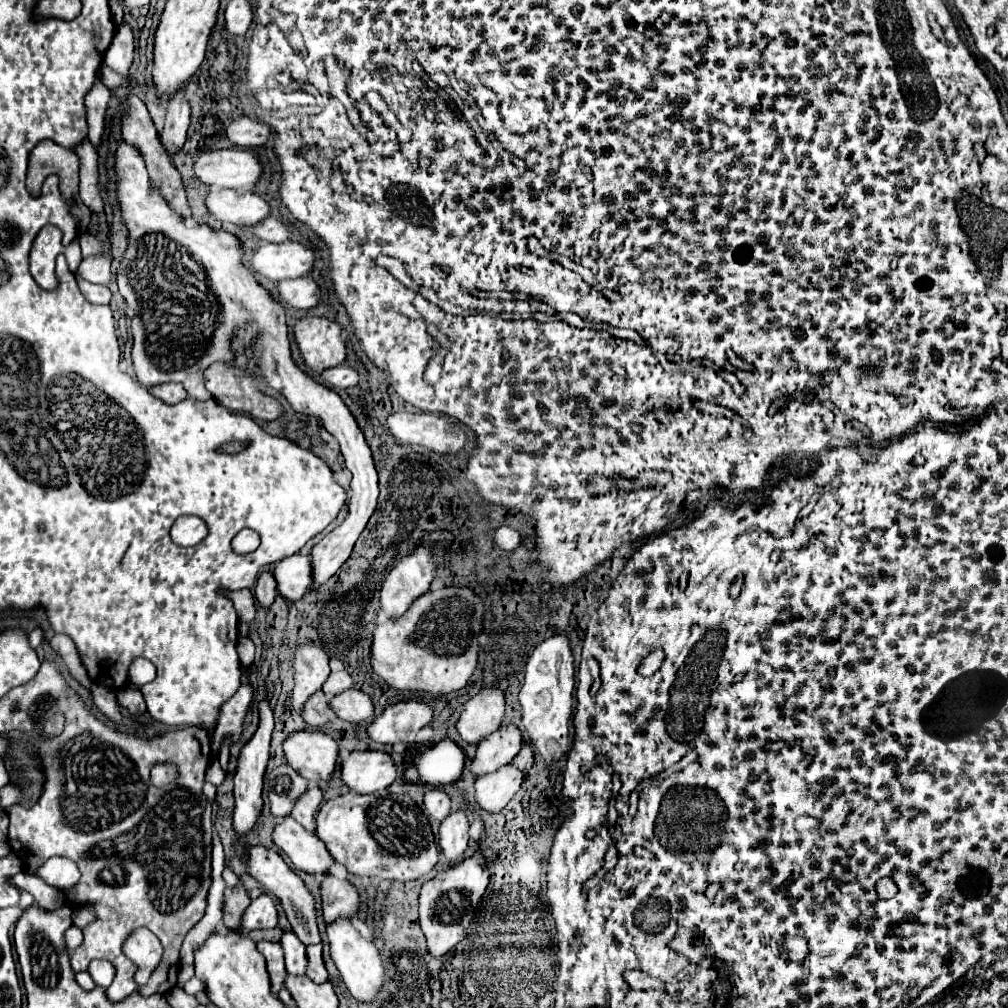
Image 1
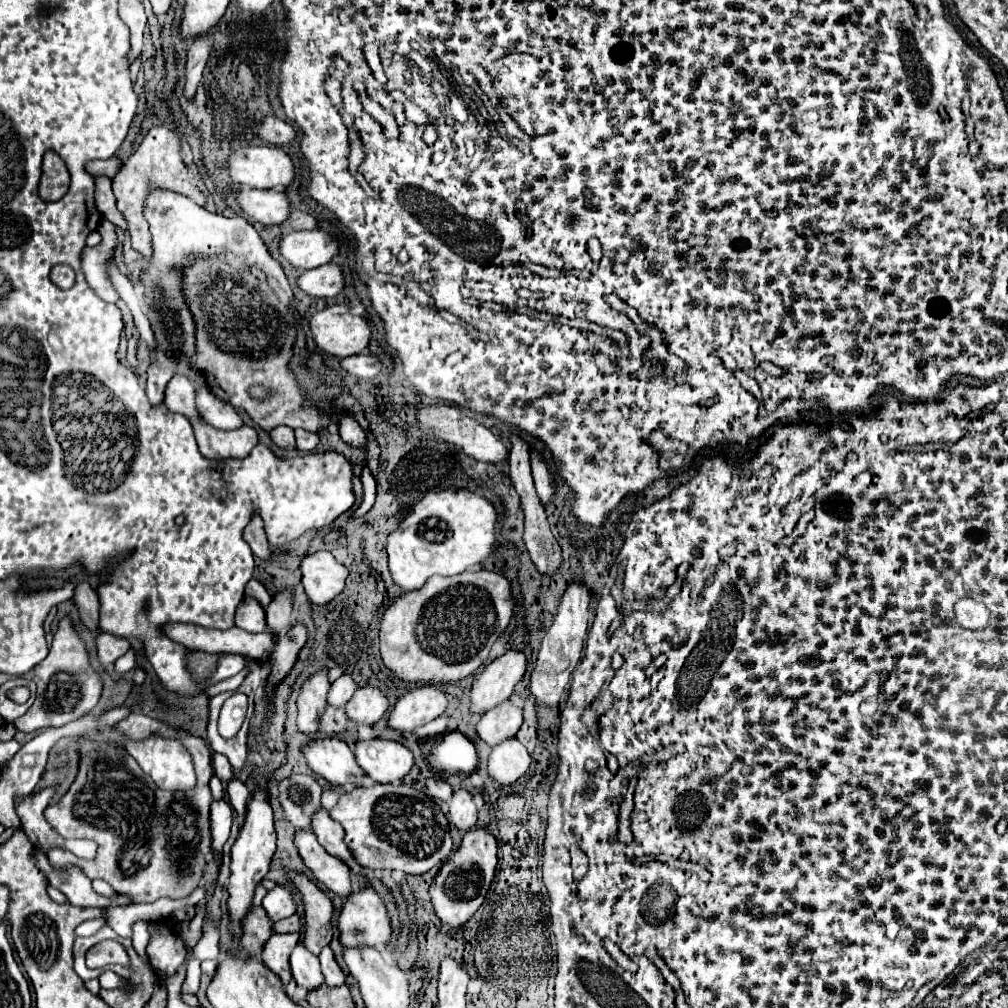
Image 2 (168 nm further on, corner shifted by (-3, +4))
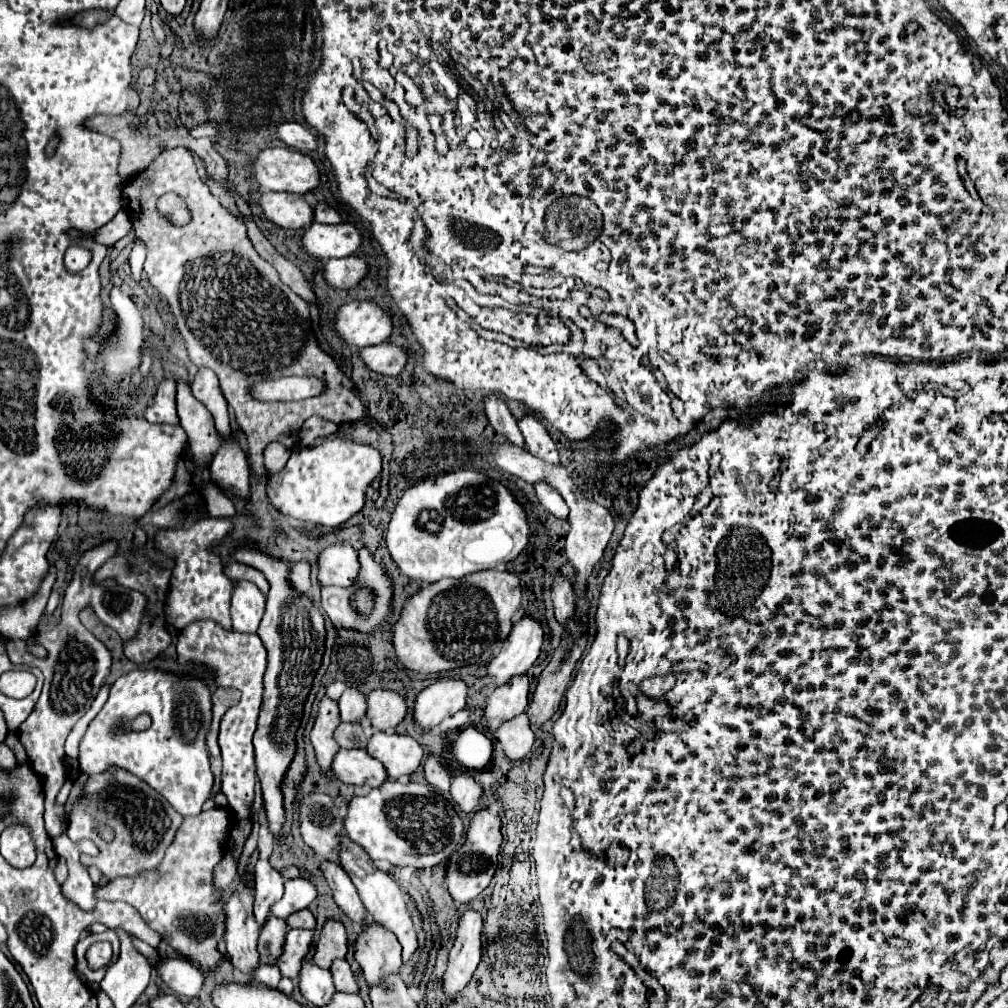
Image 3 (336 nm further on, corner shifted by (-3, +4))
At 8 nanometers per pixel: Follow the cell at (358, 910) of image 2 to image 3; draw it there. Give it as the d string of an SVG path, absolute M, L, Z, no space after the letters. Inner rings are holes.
M368 922L354 940L354 958L368 984L378 984L386 974L396 972L402 966L400 954L398 938L378 922Z

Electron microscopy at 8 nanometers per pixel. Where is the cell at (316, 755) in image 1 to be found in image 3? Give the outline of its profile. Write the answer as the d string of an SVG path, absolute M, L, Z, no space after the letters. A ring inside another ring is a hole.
M340 748L332 760L330 770L340 782L354 786L376 788L386 780L382 764L370 758L366 750L360 748L350 748L350 750Z

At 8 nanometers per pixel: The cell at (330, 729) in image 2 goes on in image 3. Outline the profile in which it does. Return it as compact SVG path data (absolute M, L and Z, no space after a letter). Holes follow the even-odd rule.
M340 722L334 730L334 740L342 748L356 748L366 744L366 736L362 736L362 726L358 722Z

